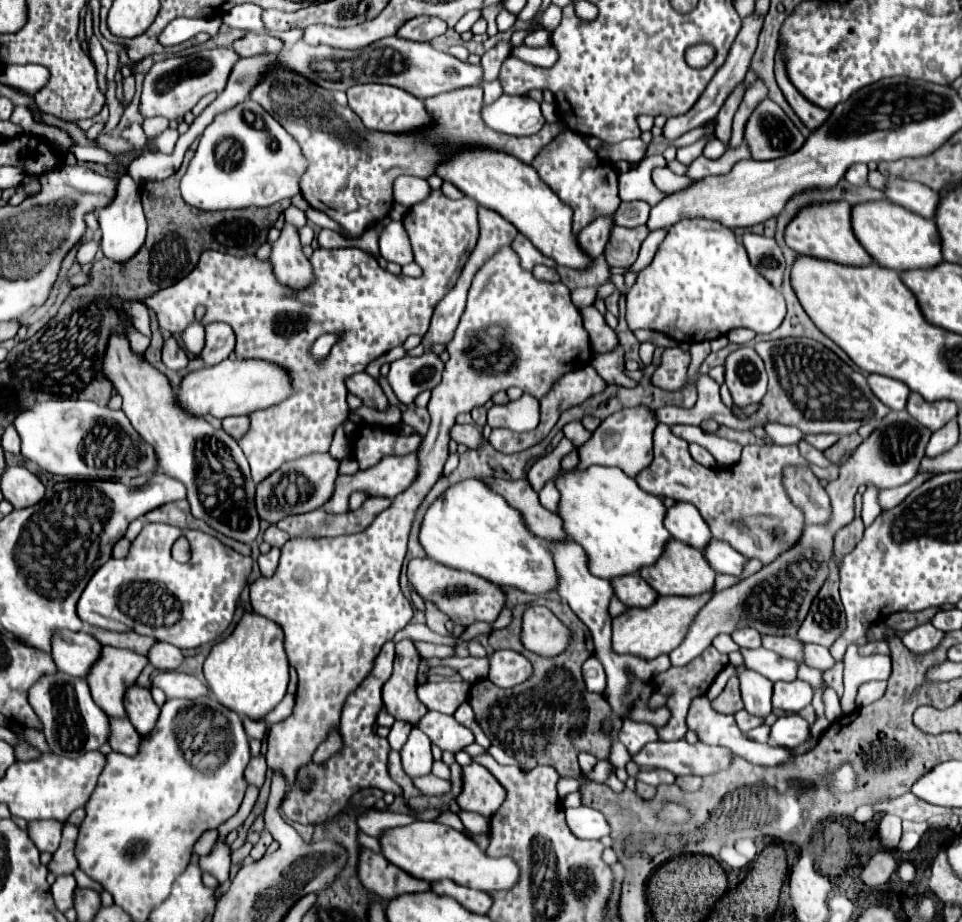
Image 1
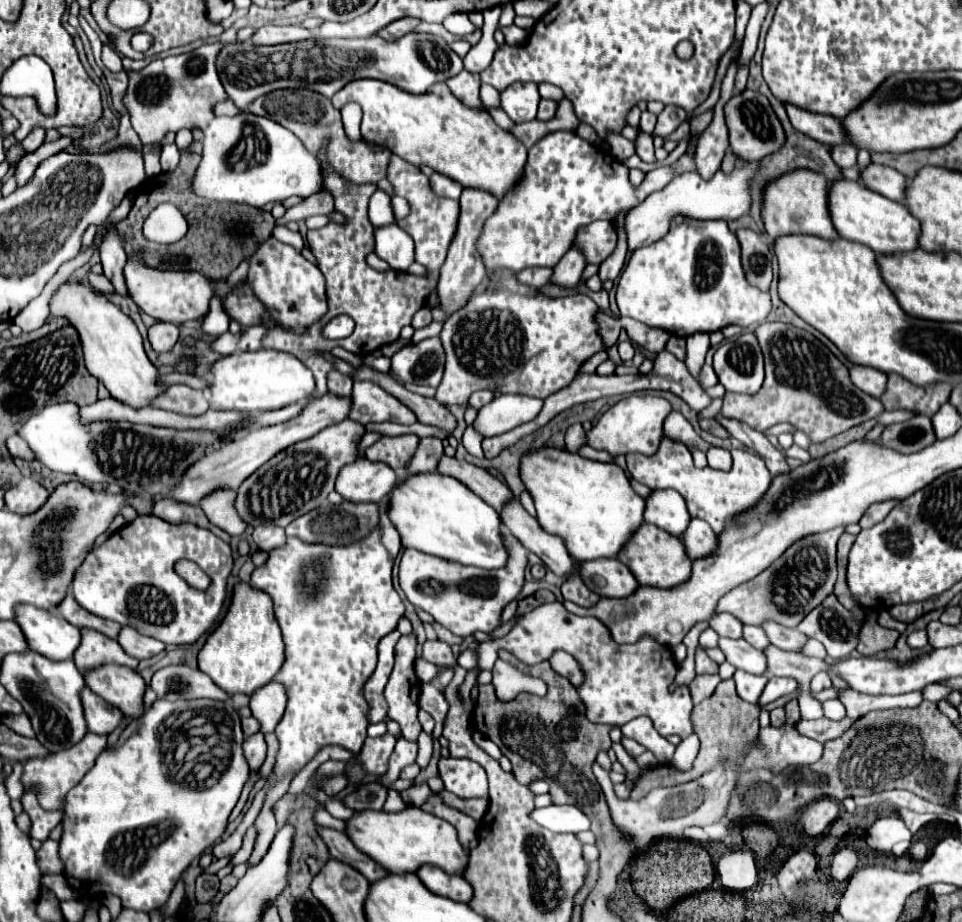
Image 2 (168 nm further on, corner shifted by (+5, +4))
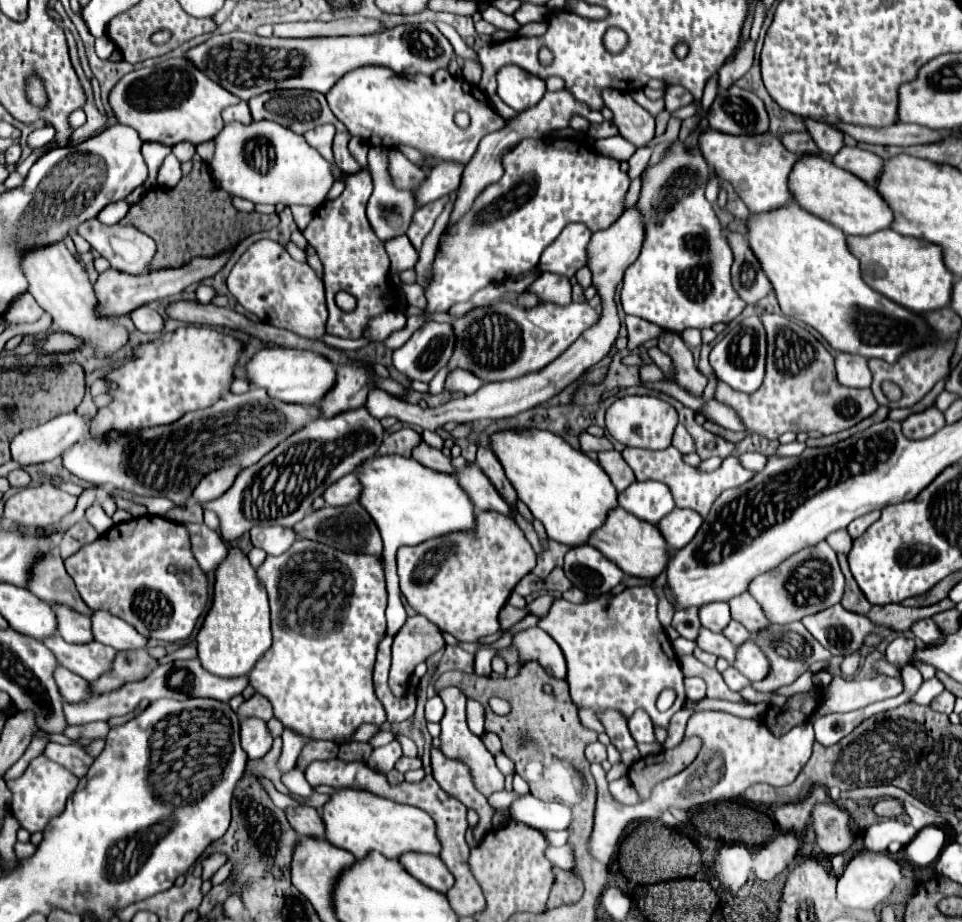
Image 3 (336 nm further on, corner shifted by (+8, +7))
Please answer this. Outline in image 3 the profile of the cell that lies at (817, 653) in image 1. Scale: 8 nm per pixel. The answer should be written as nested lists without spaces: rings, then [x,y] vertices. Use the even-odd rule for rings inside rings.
[[[748,592],[732,598],[730,602],[730,610],[732,610],[732,618],[740,624],[744,624],[744,628],[752,634],[756,634],[760,628],[768,626],[768,620],[762,612],[762,608],[758,606],[756,600],[752,600],[752,596],[748,596]]]

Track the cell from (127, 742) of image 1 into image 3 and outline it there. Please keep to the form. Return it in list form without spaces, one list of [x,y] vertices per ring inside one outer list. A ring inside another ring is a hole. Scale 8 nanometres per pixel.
[[[64,666],[56,668],[54,676],[56,676],[56,684],[60,688],[62,700],[66,700],[66,702],[80,702],[84,698],[90,698],[90,688],[88,688],[88,682],[84,678],[72,674]]]

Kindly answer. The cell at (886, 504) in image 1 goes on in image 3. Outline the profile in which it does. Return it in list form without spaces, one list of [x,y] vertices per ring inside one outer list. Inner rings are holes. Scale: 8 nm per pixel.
[[[876,510],[876,512],[870,512],[870,514],[866,514],[866,516],[860,516],[860,518],[856,518],[852,524],[848,524],[848,534],[852,536],[852,540],[856,540],[858,536],[862,536],[864,532],[866,532],[866,528],[872,524],[872,522],[876,522],[880,518],[880,512]]]

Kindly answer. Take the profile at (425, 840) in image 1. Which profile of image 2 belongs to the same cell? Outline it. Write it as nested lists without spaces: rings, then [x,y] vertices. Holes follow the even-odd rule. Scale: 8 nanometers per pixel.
[[[407,807],[399,813],[385,811],[361,811],[347,821],[347,835],[361,851],[367,851],[389,873],[417,873],[421,865],[435,865],[449,875],[463,875],[469,863],[469,855],[459,843],[455,827],[451,823],[417,807]]]

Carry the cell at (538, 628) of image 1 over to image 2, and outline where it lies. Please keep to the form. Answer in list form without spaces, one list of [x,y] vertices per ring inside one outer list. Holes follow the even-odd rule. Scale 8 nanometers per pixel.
[[[543,603],[533,611],[525,613],[515,627],[503,639],[493,639],[487,643],[479,643],[475,647],[477,667],[479,671],[491,669],[497,651],[507,649],[517,659],[527,665],[541,663],[541,657],[551,657],[553,651],[561,649],[579,659],[585,671],[585,683],[579,687],[579,695],[587,707],[587,719],[593,723],[607,725],[625,725],[627,721],[647,715],[655,729],[663,735],[679,735],[681,739],[693,733],[691,711],[693,701],[689,687],[677,687],[673,693],[667,691],[667,685],[673,683],[677,673],[677,665],[673,661],[671,649],[659,645],[657,641],[643,637],[633,645],[617,645],[611,639],[609,629],[595,617],[579,617],[569,613],[563,603]]]

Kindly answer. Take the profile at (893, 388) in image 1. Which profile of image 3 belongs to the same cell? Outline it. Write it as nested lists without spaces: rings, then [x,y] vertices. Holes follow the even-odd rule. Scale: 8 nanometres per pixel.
[[[838,352],[834,358],[834,364],[836,364],[840,384],[850,388],[868,388],[872,384],[872,374],[866,358]]]

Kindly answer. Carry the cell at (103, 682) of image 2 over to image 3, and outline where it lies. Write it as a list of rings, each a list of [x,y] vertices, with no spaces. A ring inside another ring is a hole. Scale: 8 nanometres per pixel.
[[[48,636],[48,640],[42,640],[44,646],[56,656],[56,662],[70,672],[82,676],[84,680],[92,682],[100,678],[112,664],[116,650],[108,648],[106,644],[100,644],[96,640],[88,644],[68,644],[62,636]]]

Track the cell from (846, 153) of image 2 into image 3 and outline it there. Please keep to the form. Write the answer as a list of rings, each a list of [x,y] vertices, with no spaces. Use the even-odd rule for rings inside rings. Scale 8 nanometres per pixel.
[[[804,120],[806,122],[806,130],[812,136],[812,140],[816,142],[818,150],[826,156],[834,156],[842,146],[842,132],[830,124],[818,122],[818,120]]]

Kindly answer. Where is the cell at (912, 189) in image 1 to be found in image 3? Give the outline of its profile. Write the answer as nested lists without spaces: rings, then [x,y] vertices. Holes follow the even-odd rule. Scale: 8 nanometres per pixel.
[[[844,146],[834,158],[832,162],[848,172],[852,172],[854,176],[858,176],[860,180],[864,180],[866,184],[874,186],[878,176],[882,174],[882,166],[884,166],[884,160],[878,158],[876,154],[872,152],[866,152],[858,146]]]

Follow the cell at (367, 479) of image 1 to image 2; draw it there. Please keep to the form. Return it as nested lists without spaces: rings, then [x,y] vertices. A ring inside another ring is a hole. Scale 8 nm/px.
[[[357,459],[339,471],[335,491],[347,501],[373,501],[379,503],[395,487],[395,469],[387,463],[371,463]]]

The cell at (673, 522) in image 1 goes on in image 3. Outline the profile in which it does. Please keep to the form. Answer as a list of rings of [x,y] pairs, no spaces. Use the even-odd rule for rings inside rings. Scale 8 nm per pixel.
[[[632,482],[618,494],[618,500],[624,510],[650,524],[658,524],[676,506],[668,488],[660,482]]]

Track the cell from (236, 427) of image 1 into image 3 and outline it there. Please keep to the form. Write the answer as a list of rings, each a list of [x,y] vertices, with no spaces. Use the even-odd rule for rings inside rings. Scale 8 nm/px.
[[[62,414],[42,426],[22,430],[10,444],[12,458],[20,466],[54,460],[64,448],[80,442],[88,434],[90,420],[78,414]]]

